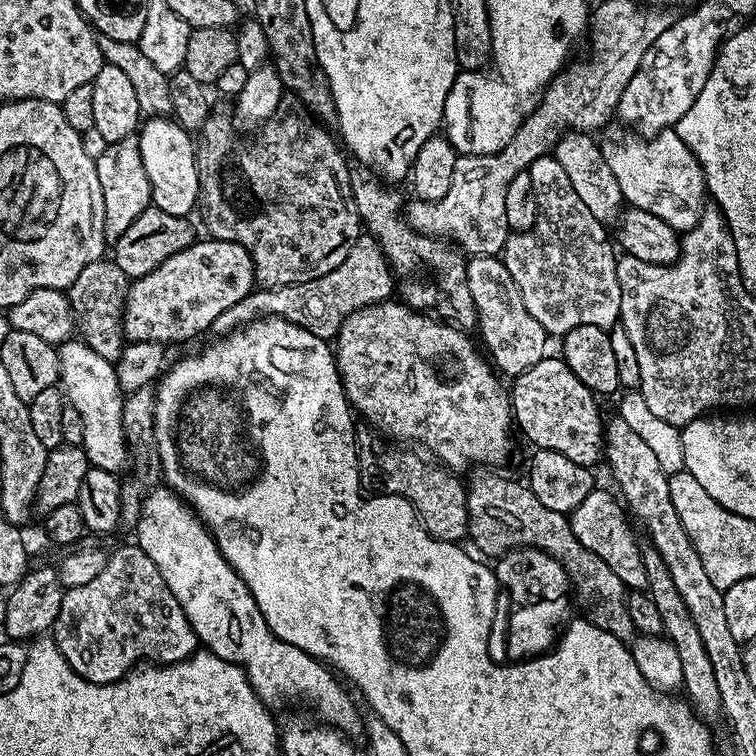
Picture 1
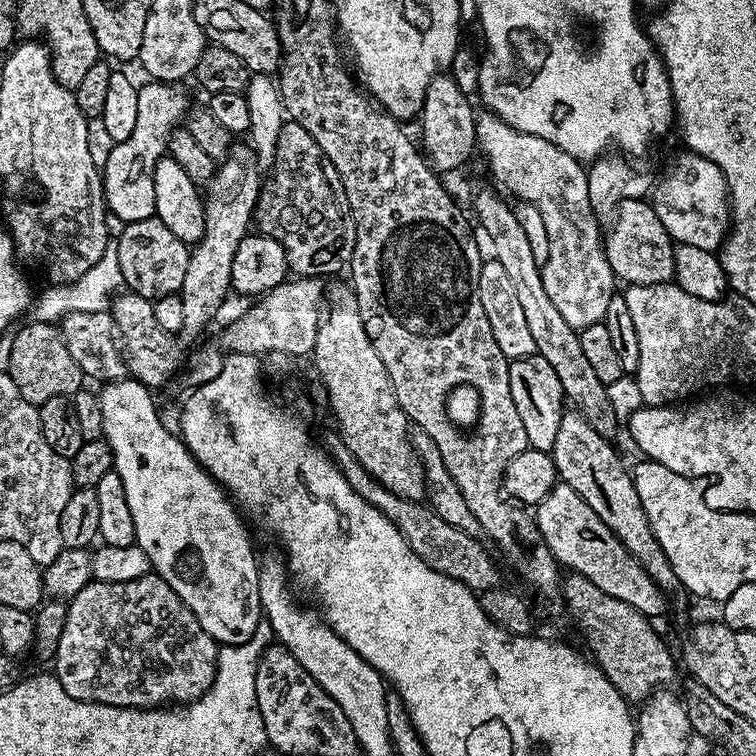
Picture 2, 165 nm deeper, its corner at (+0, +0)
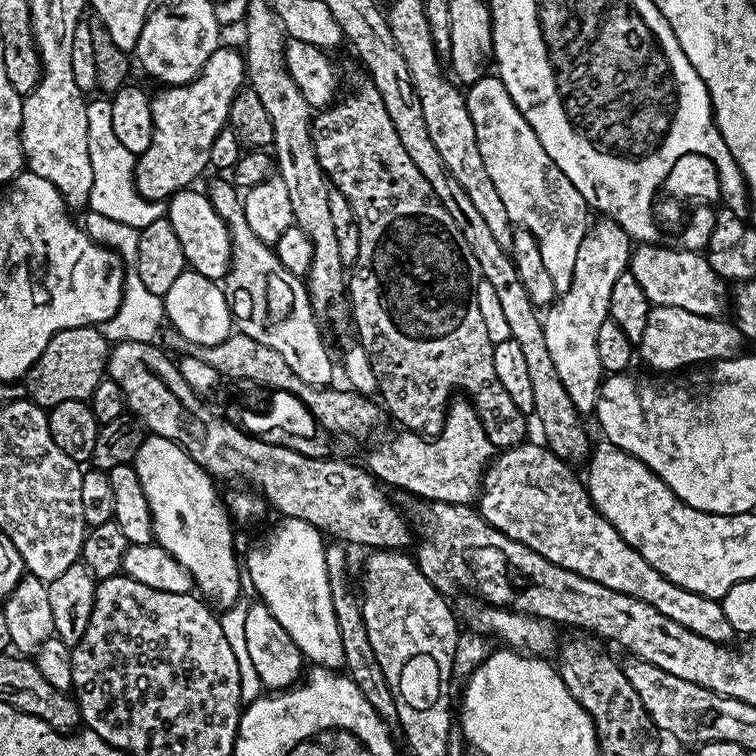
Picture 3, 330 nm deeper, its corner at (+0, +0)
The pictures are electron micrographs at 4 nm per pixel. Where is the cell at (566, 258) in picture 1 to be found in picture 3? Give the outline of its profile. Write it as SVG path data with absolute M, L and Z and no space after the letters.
M487 74L467 85L464 101L470 110L470 122L474 122L474 134L478 134L478 151L482 154L482 163L486 165L486 171L490 173L498 195L506 205L506 214L510 214L513 225L534 234L538 250L542 250L542 262L554 282L554 290L557 294L563 294L570 290L570 282L574 282L574 262L578 258L578 246L582 246L582 238L590 227L588 203L582 198L582 194L578 194L578 190L574 190L574 182L570 182L570 178L562 174L558 166L554 166L554 158L550 158L550 154L542 150L538 134L534 134L530 122L526 122L518 106L514 106L499 75Z

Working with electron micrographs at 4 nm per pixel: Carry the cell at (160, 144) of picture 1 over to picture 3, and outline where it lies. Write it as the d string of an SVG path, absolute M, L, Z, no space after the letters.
M195 187L175 192L166 204L166 219L182 242L184 263L189 269L217 282L223 281L231 266L231 240L227 224L218 216L207 195Z

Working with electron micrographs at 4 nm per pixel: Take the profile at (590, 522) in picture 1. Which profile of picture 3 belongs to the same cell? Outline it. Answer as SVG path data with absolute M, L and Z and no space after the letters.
M521 442L515 448L503 449L488 465L482 477L482 491L478 496L478 511L480 517L488 524L493 524L502 534L506 534L510 538L514 538L518 542L522 542L526 546L530 546L530 550L534 550L538 554L542 554L542 558L546 558L550 562L554 562L558 566L562 566L566 570L574 570L574 574L578 574L582 578L590 578L590 582L598 582L602 586L610 586L610 590L618 590L618 594L630 594L630 598L638 598L642 602L646 602L650 606L654 606L654 610L658 610L658 614L666 614L666 618L678 622L678 626L686 626L686 630L694 630L694 634L702 634L702 638L710 638L710 642L718 642L719 644L728 644L733 639L734 633L730 626L730 618L726 618L726 610L723 603L719 600L711 600L702 594L694 594L690 590L682 590L682 586L674 586L674 582L670 582L662 574L658 574L658 570L654 570L654 566L650 566L650 562L646 562L646 558L642 558L642 554L638 554L638 550L624 541L622 534L618 534L618 530L614 530L614 526L610 526L610 522L606 522L606 518L593 506L592 499L588 496L588 490L583 479L580 480L567 468L565 461L561 457L555 456L551 448L540 444L528 444L529 442Z

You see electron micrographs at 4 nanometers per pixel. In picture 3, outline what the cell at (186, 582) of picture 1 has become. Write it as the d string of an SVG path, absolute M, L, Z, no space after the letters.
M145 435L142 446L138 450L134 467L138 474L138 482L142 482L142 492L146 494L146 502L150 506L152 515L152 534L155 543L161 544L165 550L174 557L192 576L192 583L198 589L199 595L213 609L231 610L236 600L241 599L240 576L242 580L242 568L236 565L236 536L234 523L226 511L225 501L220 498L220 492L215 488L213 477L202 466L190 458L170 438Z

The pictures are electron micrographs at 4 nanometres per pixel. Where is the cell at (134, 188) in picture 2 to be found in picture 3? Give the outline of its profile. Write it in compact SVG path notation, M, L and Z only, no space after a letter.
M221 46L214 50L214 54L210 54L210 58L206 62L206 66L202 66L202 70L197 74L196 79L191 80L189 84L174 84L165 87L164 92L160 92L157 96L151 97L152 113L154 114L154 138L150 142L150 146L140 156L136 157L136 189L138 194L144 200L159 200L161 202L167 201L175 192L180 192L183 188L191 188L197 182L196 179L203 174L204 171L209 171L210 168L210 146L214 146L214 138L218 138L218 134L228 124L228 115L230 114L230 106L234 102L234 98L238 95L241 88L246 84L246 65L244 63L244 53L239 47L227 48Z

